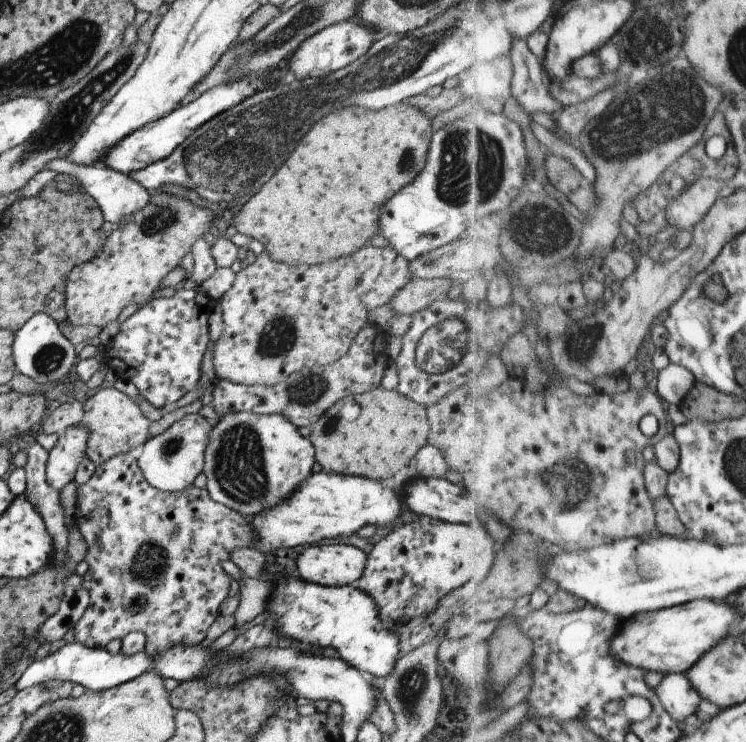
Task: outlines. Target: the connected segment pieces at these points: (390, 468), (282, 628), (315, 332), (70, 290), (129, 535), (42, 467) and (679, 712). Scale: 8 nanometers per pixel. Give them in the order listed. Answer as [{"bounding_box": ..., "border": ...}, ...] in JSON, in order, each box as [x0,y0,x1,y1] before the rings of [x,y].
[{"bounding_box":[309,387,431,482],"border":[[[381,387],[341,399],[311,428],[309,440],[323,471],[380,482],[409,466],[431,434],[426,406],[414,403],[398,391],[385,391]]]},{"bounding_box":[266,576,401,681],"border":[[[297,576],[282,577],[274,588],[266,611],[282,635],[302,644],[332,647],[340,653],[341,660],[370,674],[376,681],[394,672],[401,656],[398,636],[386,628],[376,612],[375,601],[367,593],[351,585],[324,587],[306,583]]]},{"bounding_box":[214,244,414,385],"border":[[[371,244],[364,246],[351,256],[338,258],[320,265],[290,266],[288,263],[274,261],[265,251],[258,254],[254,264],[244,264],[243,269],[235,276],[232,287],[221,297],[221,310],[223,324],[225,325],[222,337],[216,342],[214,348],[214,365],[217,380],[225,379],[232,383],[242,385],[276,385],[285,380],[290,374],[299,369],[314,366],[327,366],[343,358],[350,349],[354,338],[368,326],[368,312],[370,310],[389,304],[392,298],[414,277],[410,273],[409,261],[397,254],[390,246],[375,248]]]},{"bounding_box":[65,194,217,329],"border":[[[169,194],[150,196],[148,205],[134,215],[123,219],[126,224],[123,228],[114,229],[112,235],[100,250],[99,254],[90,261],[76,266],[67,277],[65,289],[66,323],[72,327],[99,327],[104,329],[110,322],[116,321],[122,310],[133,303],[146,304],[166,277],[168,272],[178,267],[188,252],[191,252],[199,237],[203,237],[212,226],[217,214],[208,209],[198,208],[188,202]]]},{"bounding_box":[73,453,255,659],"border":[[[119,453],[106,460],[106,463],[96,465],[96,472],[94,472],[92,478],[83,486],[77,486],[76,495],[75,524],[86,542],[87,554],[85,555],[85,561],[89,565],[90,574],[92,574],[92,580],[85,584],[85,588],[89,593],[90,607],[82,614],[73,629],[76,642],[86,647],[104,649],[112,640],[122,639],[133,631],[139,631],[145,635],[146,649],[144,652],[150,659],[160,657],[177,645],[194,647],[206,643],[208,630],[220,615],[220,605],[230,591],[230,578],[224,571],[222,562],[229,560],[233,551],[238,548],[255,547],[255,531],[251,527],[250,519],[241,516],[238,512],[223,506],[221,503],[211,500],[206,488],[196,488],[193,484],[174,493],[155,490],[143,478],[137,460],[129,453]]]},{"bounding_box":[25,443,69,567],"border":[[[38,443],[28,448],[28,462],[26,462],[25,496],[42,516],[48,533],[54,540],[55,552],[51,562],[55,567],[61,567],[64,552],[68,547],[69,530],[64,525],[64,510],[60,505],[60,491],[54,491],[46,479],[46,464],[49,452]]]},{"bounding_box":[657,673,704,722],"border":[[[673,673],[666,676],[657,688],[657,692],[666,710],[678,722],[684,722],[690,716],[694,716],[704,700],[686,673]]]}]

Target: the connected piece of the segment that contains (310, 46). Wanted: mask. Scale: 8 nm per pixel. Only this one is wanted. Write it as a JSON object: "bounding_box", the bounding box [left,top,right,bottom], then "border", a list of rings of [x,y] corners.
{"bounding_box":[288,16,380,80],"border":[[[354,16],[348,21],[328,26],[311,38],[308,38],[292,56],[288,57],[289,69],[296,75],[296,80],[307,77],[322,79],[335,71],[352,65],[361,57],[364,58],[370,46],[373,46],[378,38],[380,36],[374,28],[362,25]]]}

